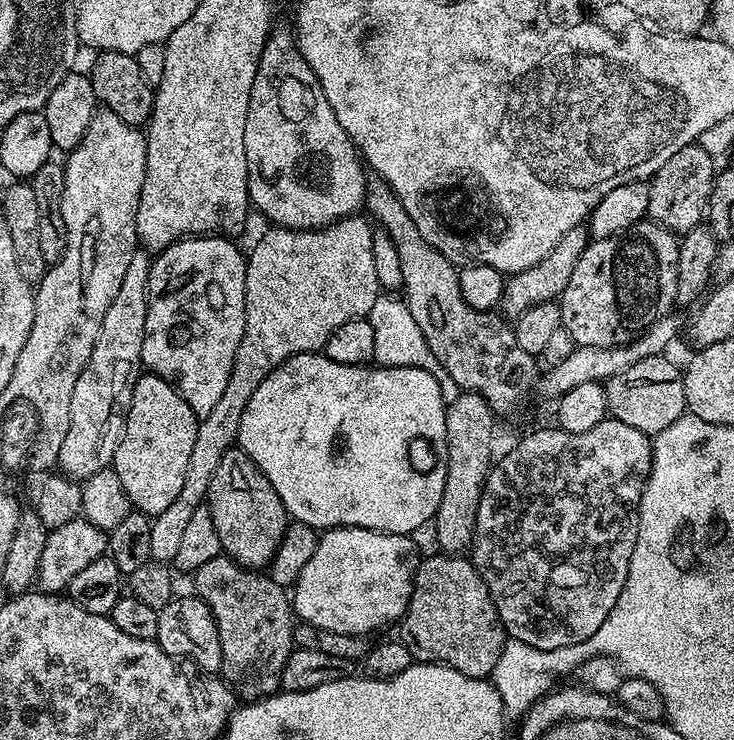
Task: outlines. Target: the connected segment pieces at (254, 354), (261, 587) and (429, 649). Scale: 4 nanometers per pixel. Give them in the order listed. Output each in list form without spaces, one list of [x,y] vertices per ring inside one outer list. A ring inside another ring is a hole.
[[[360,214],[336,220],[325,228],[314,228],[311,232],[268,226],[257,238],[252,253],[247,253],[242,342],[238,346],[238,354],[234,354],[234,366],[230,370],[230,378],[226,381],[222,398],[214,405],[214,410],[210,410],[210,414],[203,416],[197,423],[194,451],[190,454],[186,482],[182,482],[182,494],[178,494],[174,503],[152,520],[150,554],[153,561],[175,561],[184,528],[190,522],[190,517],[194,515],[194,510],[205,507],[210,478],[214,478],[214,470],[218,470],[218,465],[222,463],[222,454],[237,447],[242,426],[242,410],[246,410],[246,402],[250,402],[254,390],[258,390],[258,386],[262,386],[266,377],[284,360],[303,352],[320,352],[330,334],[338,330],[338,326],[351,320],[365,319],[370,306],[374,306],[376,299],[382,295],[378,274],[374,274],[373,231],[373,225]]]
[[[223,554],[210,558],[203,566],[198,566],[194,574],[196,580],[195,595],[200,597],[214,614],[214,622],[218,626],[218,642],[222,642],[222,662],[219,675],[229,688],[238,693],[244,702],[263,700],[265,696],[275,696],[281,691],[280,679],[284,663],[294,651],[292,630],[294,627],[294,613],[289,593],[278,582],[274,582],[271,575],[260,570],[244,568],[236,561]]]
[[[435,554],[429,560],[421,559],[416,565],[416,577],[412,583],[412,597],[408,603],[408,611],[404,614],[404,619],[399,621],[398,632],[399,639],[404,641],[404,644],[410,650],[413,661],[422,664],[446,664],[449,668],[458,670],[462,674],[466,674],[475,680],[491,677],[494,666],[498,662],[498,654],[502,654],[506,633],[502,622],[498,618],[498,610],[494,606],[494,602],[490,598],[490,590],[486,590],[486,582],[482,582],[482,578],[478,574],[478,570],[472,565],[471,559],[465,558],[460,554]]]

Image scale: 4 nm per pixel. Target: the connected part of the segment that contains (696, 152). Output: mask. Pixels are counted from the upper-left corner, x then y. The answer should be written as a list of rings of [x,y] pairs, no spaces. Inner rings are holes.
[[[700,143],[687,144],[673,154],[667,162],[650,177],[650,206],[647,219],[669,228],[671,232],[683,234],[701,227],[706,216],[708,199],[712,193],[712,181],[718,175],[714,157]]]

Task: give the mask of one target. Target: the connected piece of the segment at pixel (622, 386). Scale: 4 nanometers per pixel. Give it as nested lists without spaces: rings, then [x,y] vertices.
[[[667,355],[642,358],[642,362],[630,366],[630,370],[622,370],[622,374],[614,374],[614,378],[606,381],[604,393],[611,419],[626,422],[626,426],[634,426],[634,430],[655,434],[685,415],[684,373],[681,365],[668,359]]]

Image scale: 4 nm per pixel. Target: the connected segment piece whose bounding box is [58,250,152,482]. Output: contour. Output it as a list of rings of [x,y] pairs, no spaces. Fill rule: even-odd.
[[[138,250],[134,258],[130,258],[130,267],[122,277],[122,287],[118,289],[110,310],[106,310],[106,318],[102,318],[94,350],[90,350],[90,358],[82,374],[78,374],[78,382],[74,382],[74,395],[70,397],[70,430],[66,430],[66,439],[60,447],[58,468],[63,475],[77,482],[88,480],[94,474],[98,474],[98,470],[109,467],[114,458],[114,450],[118,450],[120,445],[120,436],[124,433],[124,420],[128,417],[132,401],[132,386],[142,372],[140,359],[148,309],[148,275],[151,269],[149,253]]]

